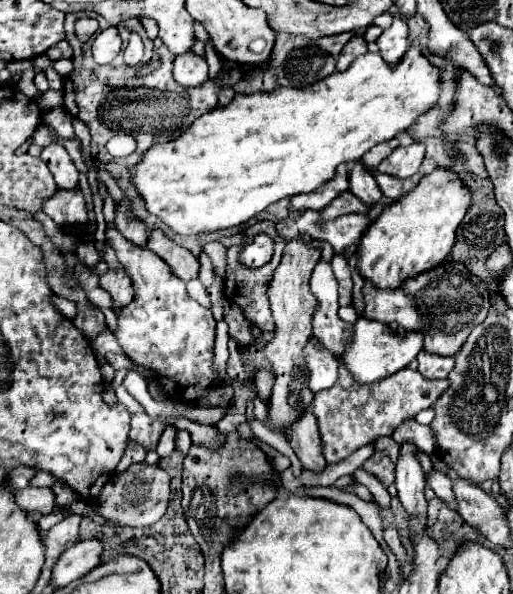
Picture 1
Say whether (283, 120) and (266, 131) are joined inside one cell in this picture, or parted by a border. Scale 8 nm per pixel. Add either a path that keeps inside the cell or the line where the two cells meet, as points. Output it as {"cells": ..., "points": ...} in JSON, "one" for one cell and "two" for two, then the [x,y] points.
{"cells":"one","points":[[274,125]]}

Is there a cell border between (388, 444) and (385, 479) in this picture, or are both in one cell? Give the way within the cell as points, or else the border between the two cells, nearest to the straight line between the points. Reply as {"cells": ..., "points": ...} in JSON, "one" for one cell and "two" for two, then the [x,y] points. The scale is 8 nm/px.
{"cells":"two","points":[[379,452],[386,452],[389,455],[389,458],[392,460],[392,463],[395,464]]}

